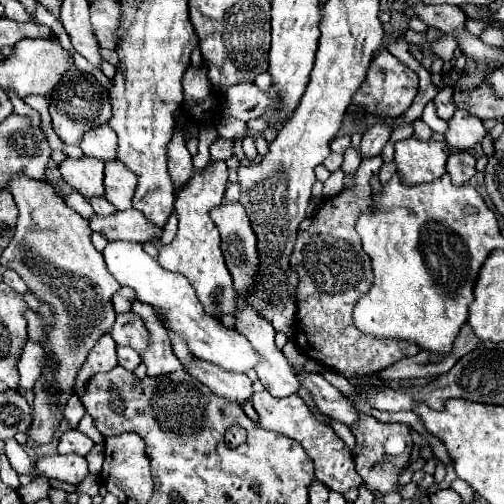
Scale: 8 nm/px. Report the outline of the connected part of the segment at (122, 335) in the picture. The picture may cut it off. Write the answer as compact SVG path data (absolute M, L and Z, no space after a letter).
M132 311L120 313L116 317L116 323L110 335L118 345L128 345L138 353L142 353L148 345L148 331L144 329L144 323L140 321L140 317L134 317Z

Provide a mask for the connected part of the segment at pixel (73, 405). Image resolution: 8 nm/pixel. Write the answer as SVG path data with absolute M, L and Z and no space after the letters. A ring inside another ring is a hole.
M74 393L68 401L66 401L66 407L64 407L64 421L68 423L68 427L72 427L72 429L76 429L78 427L78 423L80 423L80 419L84 417L84 407L82 407L82 401L80 401L80 397Z

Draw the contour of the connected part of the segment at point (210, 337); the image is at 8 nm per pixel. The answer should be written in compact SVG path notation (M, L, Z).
M128 241L108 243L102 251L102 257L110 275L120 285L134 289L138 301L156 307L160 311L160 317L166 321L166 327L178 333L180 337L184 337L192 355L234 373L244 373L256 365L258 355L252 349L252 345L248 345L248 341L234 329L224 327L216 317L206 315L186 277L180 273L162 269L156 259L144 253L140 243L128 243Z

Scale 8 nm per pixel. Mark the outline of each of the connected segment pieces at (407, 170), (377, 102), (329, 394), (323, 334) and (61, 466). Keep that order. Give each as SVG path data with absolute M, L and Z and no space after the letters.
M404 139L396 145L396 171L400 173L402 181L406 185L418 185L418 183L430 183L436 181L446 173L444 165L450 155L450 149L446 143L430 141L418 141L418 139Z
M382 49L372 59L366 73L366 81L352 97L352 103L356 111L362 111L366 115L374 115L380 119L394 119L400 117L412 105L416 93L418 93L418 75L404 63L400 63L394 55L390 55L386 49Z
M296 371L296 377L300 381L300 387L306 387L312 393L312 399L316 403L316 407L342 421L344 425L352 425L358 417L358 411L352 407L352 403L336 389L332 387L320 373L306 373L306 371Z
M382 157L364 159L354 175L354 185L340 195L326 199L320 211L312 217L312 225L306 231L298 231L290 265L300 275L298 285L298 333L296 341L306 357L336 369L346 379L364 373L382 371L404 357L414 357L420 349L404 341L380 341L364 337L352 325L352 309L358 297L362 297L372 285L370 257L362 251L360 235L354 229L360 213L368 213L372 207L370 179L382 167Z
M54 455L36 463L38 471L46 477L54 477L72 485L78 485L88 475L88 463L80 455Z

